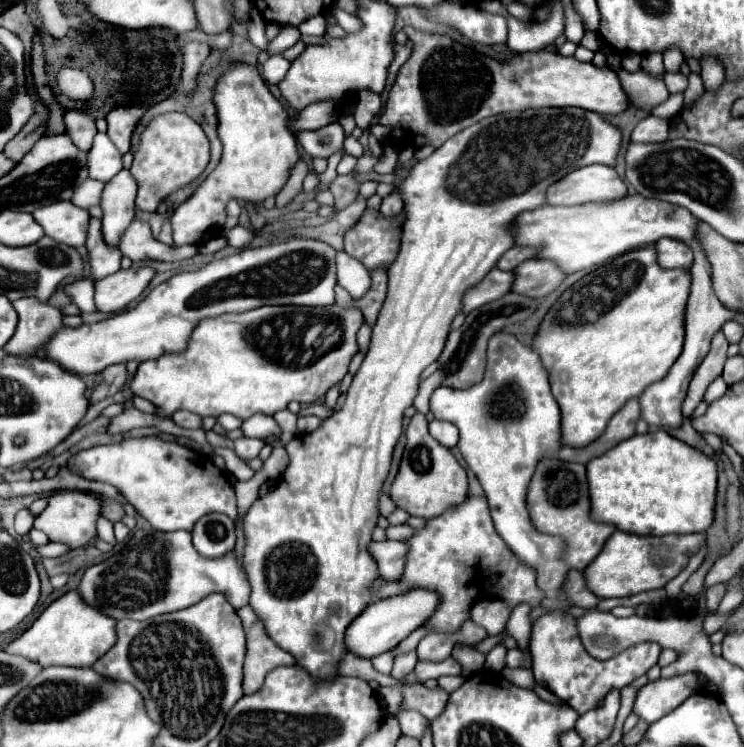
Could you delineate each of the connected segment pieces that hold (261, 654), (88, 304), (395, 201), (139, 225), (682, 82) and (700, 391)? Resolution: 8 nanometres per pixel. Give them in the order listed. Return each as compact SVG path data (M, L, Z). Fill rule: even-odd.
M247 605L237 611L247 635L247 655L243 665L243 693L253 695L261 689L265 675L279 665L295 665L295 657L277 647L263 629L261 619Z
M83 279L81 283L73 283L73 287L65 287L65 291L83 313L97 311L95 299L93 299L93 281L91 279Z
M389 195L389 197L385 197L383 199L383 203L381 203L381 213L385 215L385 217L397 217L399 213L403 211L403 203L401 203L401 199L399 199L399 195Z
M133 219L129 223L129 227L119 239L119 249L131 261L143 261L143 259L179 261L179 259L193 257L197 251L195 245L183 245L183 253L177 253L177 247L167 247L165 243L157 241L151 233L149 223L141 219Z
M669 71L669 73L663 75L663 79L665 79L665 85L667 85L669 93L685 91L685 87L687 87L687 77L683 73L679 73L679 71Z
M717 331L713 335L711 341L711 351L707 353L707 357L703 359L703 363L697 367L691 385L689 385L689 393L687 393L687 401L685 401L685 413L687 417L693 415L695 407L703 401L703 395L709 387L709 383L721 375L723 371L723 363L727 359L727 337L723 335L723 331Z

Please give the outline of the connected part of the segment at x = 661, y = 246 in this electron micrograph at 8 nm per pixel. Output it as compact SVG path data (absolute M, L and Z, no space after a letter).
M659 239L655 243L657 263L665 269L691 269L693 267L693 251L689 245L677 239Z

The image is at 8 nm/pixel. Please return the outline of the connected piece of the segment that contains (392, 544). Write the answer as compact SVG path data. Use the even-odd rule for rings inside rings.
M371 541L369 553L377 563L377 571L383 579L399 579L403 571L403 557L405 557L405 543L403 541Z

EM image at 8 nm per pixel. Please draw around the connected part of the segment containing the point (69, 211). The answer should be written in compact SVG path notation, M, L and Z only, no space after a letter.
M53 201L37 211L33 217L45 229L45 235L57 239L59 243L69 243L73 247L81 247L87 241L89 213L71 201Z

